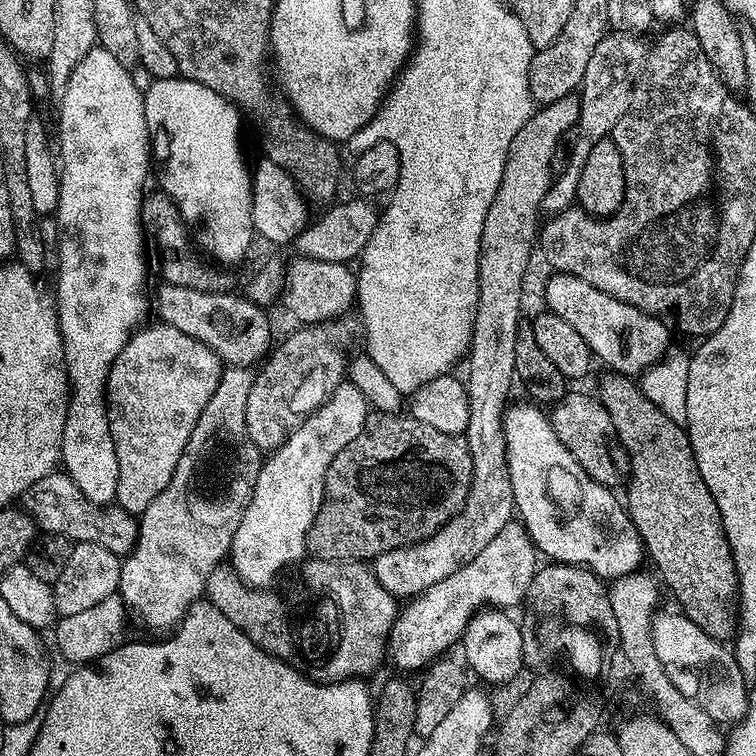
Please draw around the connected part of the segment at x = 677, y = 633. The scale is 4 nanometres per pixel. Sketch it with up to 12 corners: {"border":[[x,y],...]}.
{"border":[[687,622],[653,623],[665,666],[696,668],[694,699],[721,726],[748,713],[727,643]]}

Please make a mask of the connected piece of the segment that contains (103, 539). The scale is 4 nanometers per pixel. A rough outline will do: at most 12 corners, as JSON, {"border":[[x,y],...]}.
{"border":[[63,470],[38,478],[22,508],[41,533],[117,547],[115,514]]}

